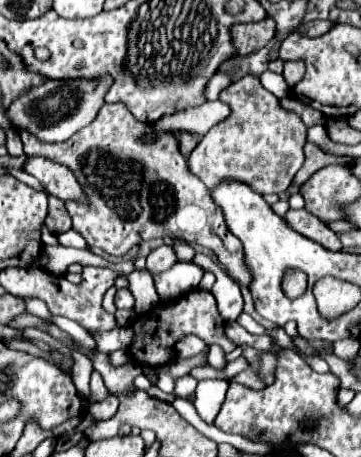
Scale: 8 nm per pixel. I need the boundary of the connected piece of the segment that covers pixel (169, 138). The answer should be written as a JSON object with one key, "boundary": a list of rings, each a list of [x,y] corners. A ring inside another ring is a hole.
{"boundary":[[[119,101],[103,105],[95,121],[77,131],[69,141],[45,143],[27,129],[21,129],[19,137],[25,153],[43,155],[29,157],[23,169],[37,177],[47,193],[65,201],[73,229],[89,241],[89,247],[99,247],[109,255],[121,257],[143,239],[171,235],[171,239],[183,239],[211,249],[233,279],[245,287],[249,285],[241,241],[225,229],[221,209],[213,205],[203,181],[189,171],[187,159],[179,151],[179,141],[169,131],[155,131],[151,125],[139,123],[127,105]],[[145,135],[155,135],[157,141],[143,141]],[[77,181],[83,187],[85,203],[67,201],[81,195]]]}

